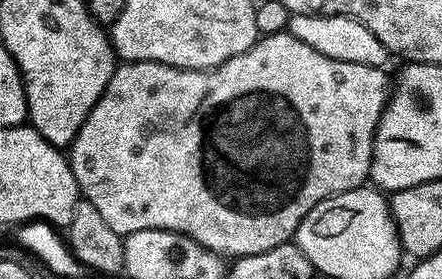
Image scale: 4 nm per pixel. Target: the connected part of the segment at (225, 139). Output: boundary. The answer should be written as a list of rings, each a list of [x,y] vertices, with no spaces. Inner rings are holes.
[[[289,32],[259,37],[248,52],[234,56],[214,70],[180,70],[159,62],[122,62],[115,65],[112,80],[108,80],[100,100],[96,100],[80,132],[76,132],[70,141],[68,161],[72,176],[76,176],[78,193],[92,204],[92,208],[96,208],[96,212],[100,212],[104,224],[108,224],[112,232],[123,236],[145,230],[171,230],[173,234],[183,234],[213,254],[230,260],[268,252],[268,248],[291,241],[304,216],[308,216],[316,204],[367,185],[374,155],[374,133],[378,130],[378,121],[382,119],[392,90],[392,82],[386,79],[386,72],[376,66],[324,56]]]

